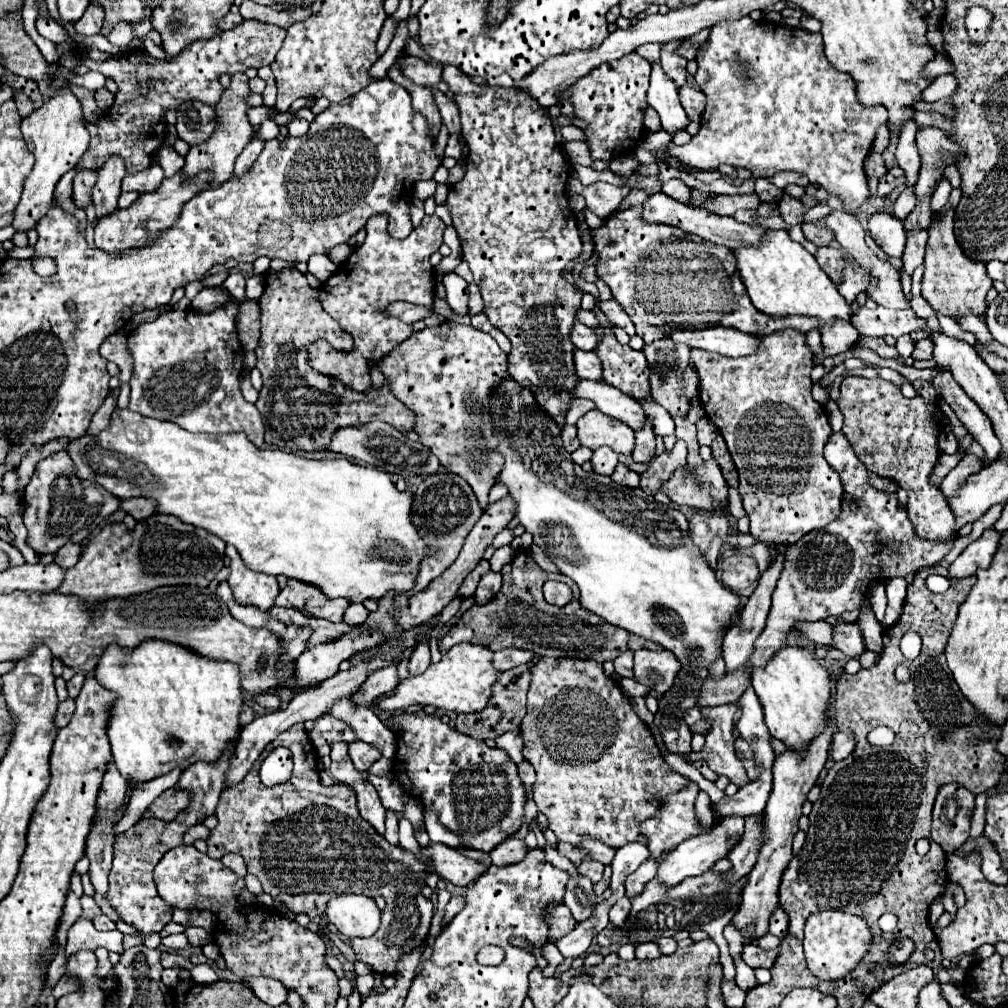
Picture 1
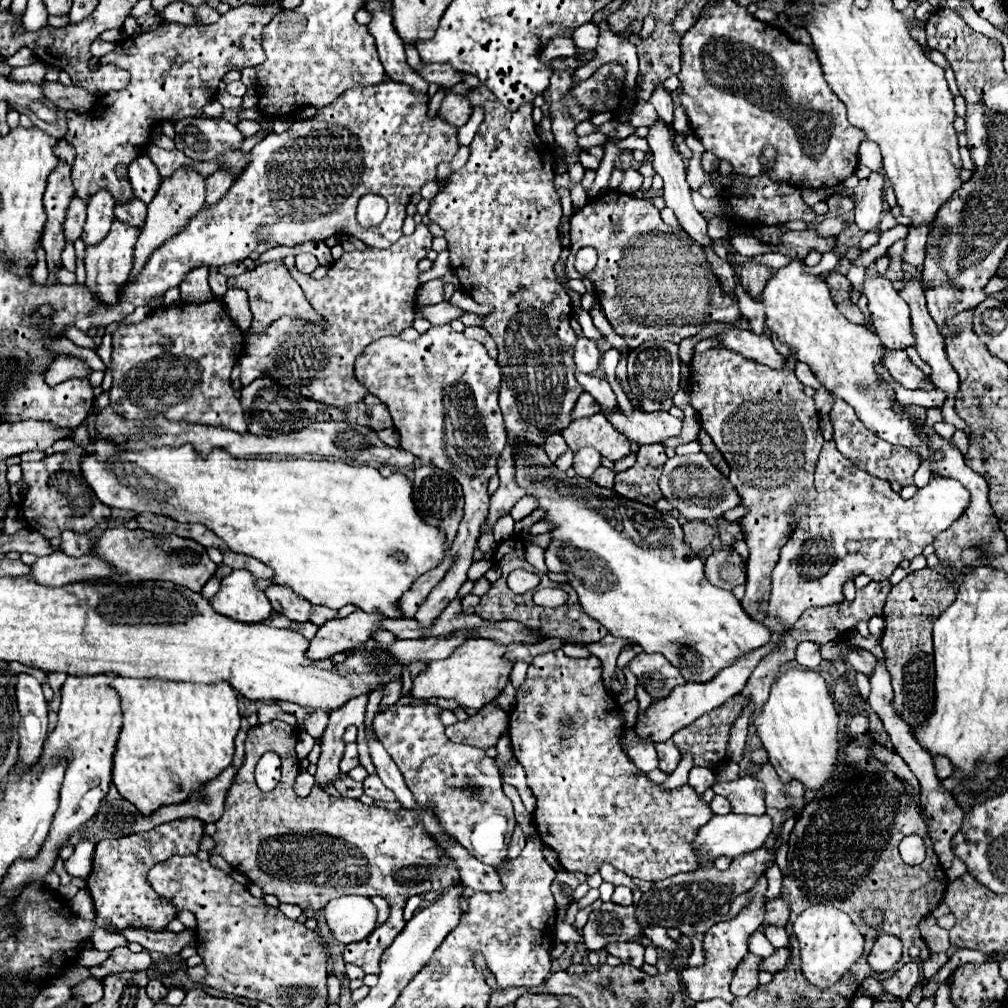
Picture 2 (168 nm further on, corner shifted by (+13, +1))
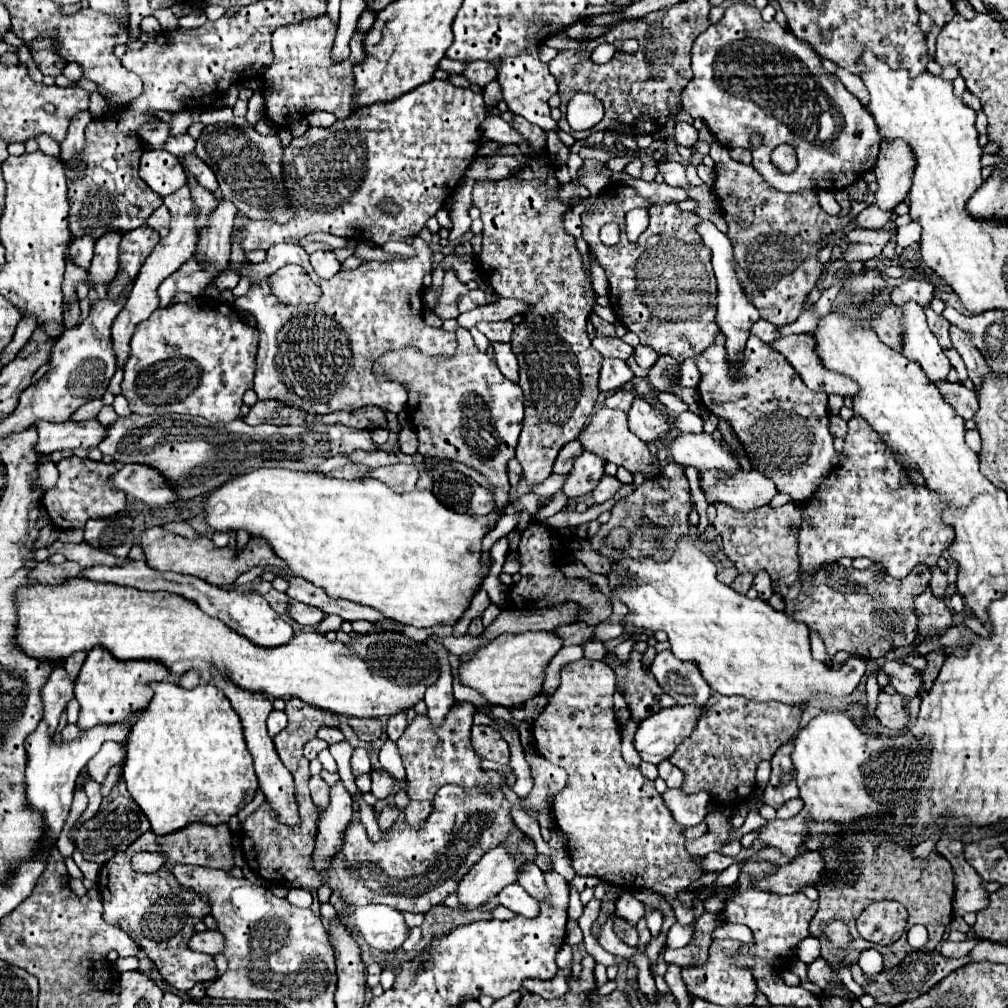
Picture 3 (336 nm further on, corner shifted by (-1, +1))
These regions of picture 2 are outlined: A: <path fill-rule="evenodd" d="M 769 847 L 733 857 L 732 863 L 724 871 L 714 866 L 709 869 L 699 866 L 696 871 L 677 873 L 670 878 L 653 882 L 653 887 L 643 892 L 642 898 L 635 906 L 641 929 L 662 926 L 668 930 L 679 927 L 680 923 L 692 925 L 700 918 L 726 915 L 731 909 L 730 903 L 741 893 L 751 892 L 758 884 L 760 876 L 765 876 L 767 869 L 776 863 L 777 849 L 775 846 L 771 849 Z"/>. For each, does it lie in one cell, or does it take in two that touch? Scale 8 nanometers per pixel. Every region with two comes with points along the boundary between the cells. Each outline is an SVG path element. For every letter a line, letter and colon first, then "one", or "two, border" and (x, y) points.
A: one

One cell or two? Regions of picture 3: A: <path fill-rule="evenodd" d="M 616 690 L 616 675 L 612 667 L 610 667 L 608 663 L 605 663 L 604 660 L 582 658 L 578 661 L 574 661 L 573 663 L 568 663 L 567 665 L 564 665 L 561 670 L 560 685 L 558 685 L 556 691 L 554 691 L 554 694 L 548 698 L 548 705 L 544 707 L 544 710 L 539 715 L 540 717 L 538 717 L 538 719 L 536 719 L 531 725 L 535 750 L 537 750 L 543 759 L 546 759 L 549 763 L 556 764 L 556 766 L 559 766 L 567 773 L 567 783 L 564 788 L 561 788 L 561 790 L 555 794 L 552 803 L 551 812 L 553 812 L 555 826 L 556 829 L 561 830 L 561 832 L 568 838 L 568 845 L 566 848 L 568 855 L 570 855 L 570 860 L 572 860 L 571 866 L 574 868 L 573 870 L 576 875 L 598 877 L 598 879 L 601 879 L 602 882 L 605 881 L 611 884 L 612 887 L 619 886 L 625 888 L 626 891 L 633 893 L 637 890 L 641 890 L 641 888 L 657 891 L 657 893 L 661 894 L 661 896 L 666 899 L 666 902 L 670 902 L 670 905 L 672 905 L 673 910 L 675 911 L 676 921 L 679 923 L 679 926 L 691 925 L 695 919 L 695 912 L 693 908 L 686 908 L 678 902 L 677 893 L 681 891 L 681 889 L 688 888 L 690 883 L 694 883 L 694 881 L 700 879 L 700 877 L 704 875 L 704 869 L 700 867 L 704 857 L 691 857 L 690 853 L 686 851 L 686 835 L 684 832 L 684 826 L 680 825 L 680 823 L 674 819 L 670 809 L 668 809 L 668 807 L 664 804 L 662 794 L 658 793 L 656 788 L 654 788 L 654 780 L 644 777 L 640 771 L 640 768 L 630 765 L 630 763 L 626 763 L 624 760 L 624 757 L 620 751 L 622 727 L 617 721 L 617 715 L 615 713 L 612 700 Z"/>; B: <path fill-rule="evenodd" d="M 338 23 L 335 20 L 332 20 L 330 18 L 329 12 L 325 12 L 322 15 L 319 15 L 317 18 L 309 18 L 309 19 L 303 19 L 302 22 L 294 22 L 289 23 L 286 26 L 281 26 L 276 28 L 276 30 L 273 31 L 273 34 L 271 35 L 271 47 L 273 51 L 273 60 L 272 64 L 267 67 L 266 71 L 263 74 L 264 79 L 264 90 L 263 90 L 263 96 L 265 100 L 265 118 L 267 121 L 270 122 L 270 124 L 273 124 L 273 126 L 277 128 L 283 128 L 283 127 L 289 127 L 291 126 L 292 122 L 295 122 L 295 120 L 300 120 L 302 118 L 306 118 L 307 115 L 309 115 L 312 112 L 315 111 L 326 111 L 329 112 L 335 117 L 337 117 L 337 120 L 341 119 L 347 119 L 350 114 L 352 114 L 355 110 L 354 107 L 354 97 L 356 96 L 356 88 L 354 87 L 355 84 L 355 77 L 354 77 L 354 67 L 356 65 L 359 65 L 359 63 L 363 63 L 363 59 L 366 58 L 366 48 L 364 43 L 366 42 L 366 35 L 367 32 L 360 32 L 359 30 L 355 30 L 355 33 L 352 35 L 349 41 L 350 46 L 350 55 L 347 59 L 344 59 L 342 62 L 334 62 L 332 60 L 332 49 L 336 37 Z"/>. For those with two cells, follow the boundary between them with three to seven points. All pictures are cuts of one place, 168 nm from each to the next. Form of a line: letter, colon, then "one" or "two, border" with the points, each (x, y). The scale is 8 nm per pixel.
A: one
B: one

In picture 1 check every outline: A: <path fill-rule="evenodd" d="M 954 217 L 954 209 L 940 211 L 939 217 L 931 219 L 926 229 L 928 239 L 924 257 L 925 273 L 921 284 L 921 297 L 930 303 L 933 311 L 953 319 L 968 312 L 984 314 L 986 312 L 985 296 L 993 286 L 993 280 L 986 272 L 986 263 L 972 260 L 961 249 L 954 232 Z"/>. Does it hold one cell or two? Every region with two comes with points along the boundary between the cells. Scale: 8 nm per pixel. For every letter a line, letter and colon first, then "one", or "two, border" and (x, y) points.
A: one

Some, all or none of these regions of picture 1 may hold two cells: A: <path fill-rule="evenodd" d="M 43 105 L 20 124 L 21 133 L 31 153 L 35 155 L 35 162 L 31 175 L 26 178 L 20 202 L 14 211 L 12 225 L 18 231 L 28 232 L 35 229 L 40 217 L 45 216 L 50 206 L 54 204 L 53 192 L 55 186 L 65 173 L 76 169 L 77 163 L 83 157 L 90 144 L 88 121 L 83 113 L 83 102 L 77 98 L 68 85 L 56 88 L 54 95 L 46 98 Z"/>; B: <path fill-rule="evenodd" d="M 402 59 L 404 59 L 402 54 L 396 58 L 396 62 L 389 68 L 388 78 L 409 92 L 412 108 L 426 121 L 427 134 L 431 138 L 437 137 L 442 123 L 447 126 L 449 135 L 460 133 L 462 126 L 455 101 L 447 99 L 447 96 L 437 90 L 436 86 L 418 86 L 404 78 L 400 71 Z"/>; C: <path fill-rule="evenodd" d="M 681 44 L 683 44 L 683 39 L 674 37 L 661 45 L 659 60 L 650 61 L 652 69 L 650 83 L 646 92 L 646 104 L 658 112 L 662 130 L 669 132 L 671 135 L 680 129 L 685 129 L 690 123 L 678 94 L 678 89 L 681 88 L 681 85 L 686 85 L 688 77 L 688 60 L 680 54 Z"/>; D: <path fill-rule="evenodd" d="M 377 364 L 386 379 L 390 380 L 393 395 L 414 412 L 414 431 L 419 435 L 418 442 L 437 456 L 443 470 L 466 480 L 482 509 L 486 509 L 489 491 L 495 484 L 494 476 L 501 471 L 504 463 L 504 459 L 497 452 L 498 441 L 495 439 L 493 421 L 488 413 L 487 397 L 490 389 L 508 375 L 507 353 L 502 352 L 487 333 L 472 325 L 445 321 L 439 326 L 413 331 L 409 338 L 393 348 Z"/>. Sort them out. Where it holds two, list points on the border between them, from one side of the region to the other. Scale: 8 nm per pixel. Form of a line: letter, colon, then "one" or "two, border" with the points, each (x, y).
A: one
B: two, border (430, 87), (429, 91), (442, 122)
C: two, border (659, 60), (664, 73), (678, 88)
D: one

